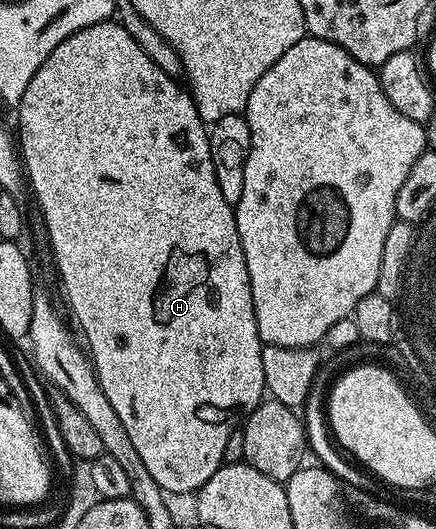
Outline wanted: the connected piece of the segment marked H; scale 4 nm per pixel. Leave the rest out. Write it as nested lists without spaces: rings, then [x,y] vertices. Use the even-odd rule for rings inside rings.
[[[117,22],[94,24],[85,30],[77,30],[77,34],[65,38],[65,42],[61,42],[61,46],[57,46],[57,50],[53,50],[53,54],[49,54],[49,58],[45,58],[45,62],[41,62],[41,70],[37,70],[37,74],[33,74],[33,82],[29,82],[29,86],[25,90],[25,98],[21,98],[21,102],[17,105],[17,112],[19,112],[17,145],[23,159],[23,170],[27,173],[30,195],[33,200],[35,196],[36,202],[39,203],[43,224],[47,227],[47,240],[51,243],[51,256],[55,259],[55,268],[59,271],[59,280],[63,283],[67,304],[71,307],[76,322],[79,323],[78,331],[81,336],[81,331],[83,331],[82,339],[85,341],[86,351],[89,353],[91,363],[95,365],[95,373],[99,379],[101,390],[105,394],[105,398],[109,398],[109,406],[113,406],[113,410],[117,410],[117,418],[121,418],[121,423],[125,426],[125,434],[129,434],[129,438],[133,441],[133,447],[137,449],[137,454],[141,454],[141,462],[145,462],[145,470],[149,470],[149,474],[153,474],[153,482],[157,482],[157,486],[167,494],[172,494],[171,492],[195,494],[205,486],[205,482],[209,482],[209,478],[213,478],[216,470],[223,467],[225,444],[229,440],[229,436],[240,427],[240,418],[246,417],[247,413],[252,412],[265,399],[265,370],[261,370],[261,350],[264,343],[257,334],[257,318],[253,314],[253,290],[249,290],[249,270],[245,266],[245,254],[241,250],[241,238],[237,234],[235,210],[233,205],[225,202],[225,197],[221,194],[221,186],[217,186],[217,174],[213,174],[213,158],[207,137],[208,125],[204,124],[203,119],[199,117],[199,111],[194,100],[191,99],[190,91],[183,89],[182,92],[175,84],[178,84],[176,77],[165,74],[165,70],[161,70],[161,66],[157,66],[157,62],[153,62],[153,58],[149,58],[149,54],[145,54],[145,50],[141,50],[141,46],[137,46],[137,42],[133,42],[133,34],[129,34],[129,30],[125,30]]]

